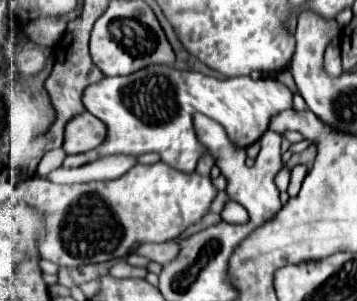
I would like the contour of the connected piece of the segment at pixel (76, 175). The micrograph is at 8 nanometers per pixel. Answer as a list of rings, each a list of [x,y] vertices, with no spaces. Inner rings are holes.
[[[106,155],[104,159],[96,159],[78,169],[54,169],[46,175],[46,179],[54,183],[84,183],[84,181],[108,181],[122,177],[128,169],[136,165],[134,155]]]

